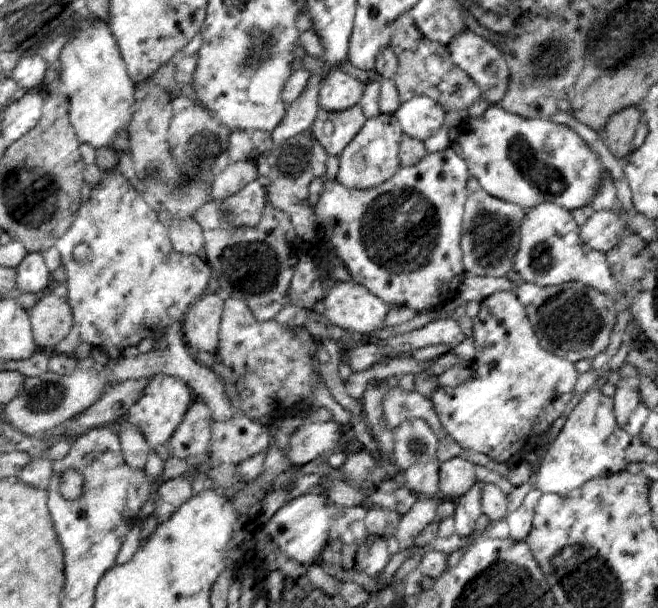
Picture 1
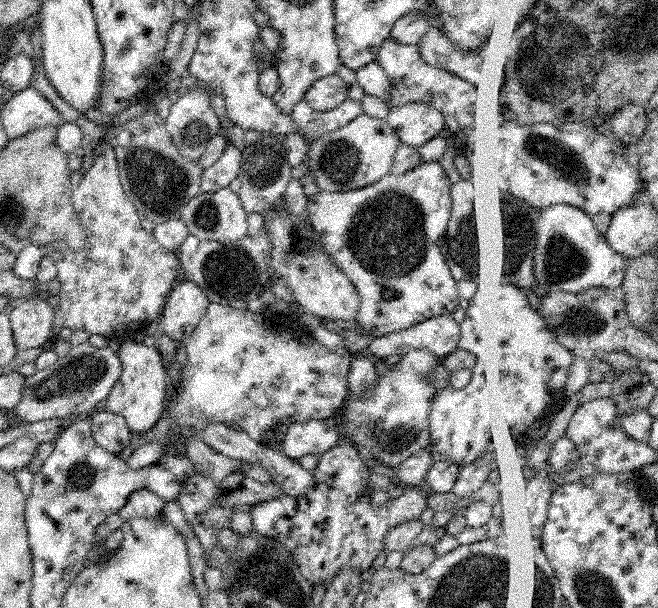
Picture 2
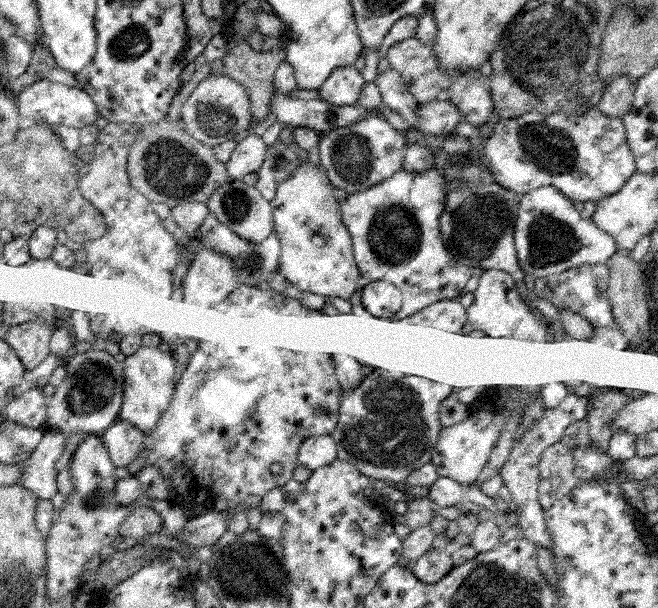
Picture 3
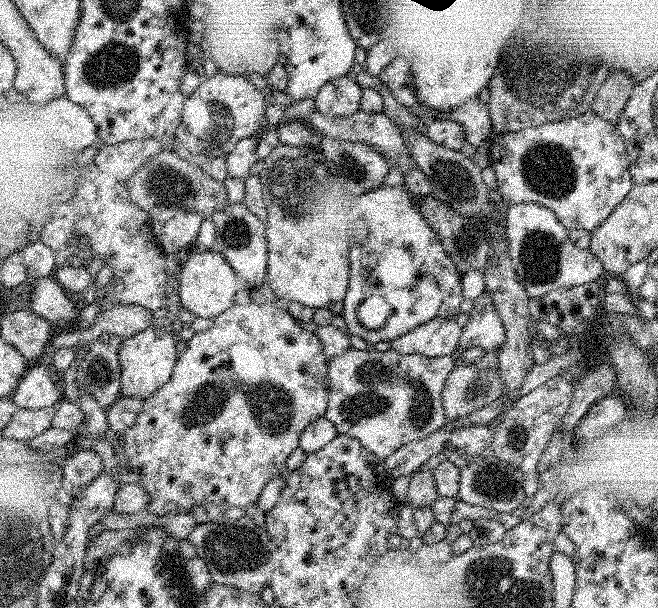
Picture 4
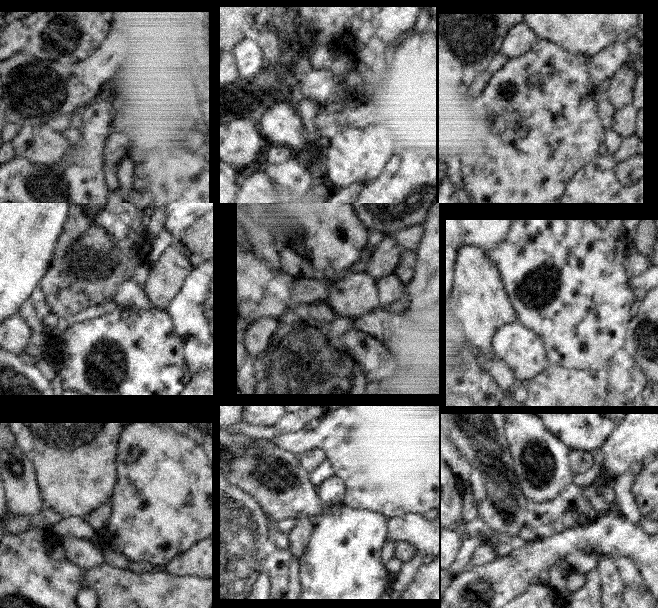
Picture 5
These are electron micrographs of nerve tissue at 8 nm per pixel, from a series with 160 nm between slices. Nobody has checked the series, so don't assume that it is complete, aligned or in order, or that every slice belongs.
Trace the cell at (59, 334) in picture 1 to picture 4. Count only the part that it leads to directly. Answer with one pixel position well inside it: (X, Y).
(30, 334)

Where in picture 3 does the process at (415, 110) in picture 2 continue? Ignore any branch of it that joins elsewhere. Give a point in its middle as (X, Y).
(437, 119)

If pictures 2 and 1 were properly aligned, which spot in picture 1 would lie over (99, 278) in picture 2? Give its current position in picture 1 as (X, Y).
(110, 278)

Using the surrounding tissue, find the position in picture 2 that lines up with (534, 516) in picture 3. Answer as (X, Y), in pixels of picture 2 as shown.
(545, 506)

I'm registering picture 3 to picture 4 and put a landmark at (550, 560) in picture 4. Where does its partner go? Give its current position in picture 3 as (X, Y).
(549, 567)

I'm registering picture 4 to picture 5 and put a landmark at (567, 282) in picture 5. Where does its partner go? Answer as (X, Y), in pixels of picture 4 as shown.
(121, 63)

